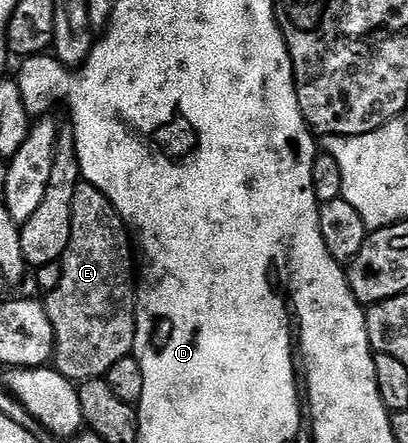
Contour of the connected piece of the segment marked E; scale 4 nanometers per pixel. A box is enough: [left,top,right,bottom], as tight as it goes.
[44,184,136,384]

